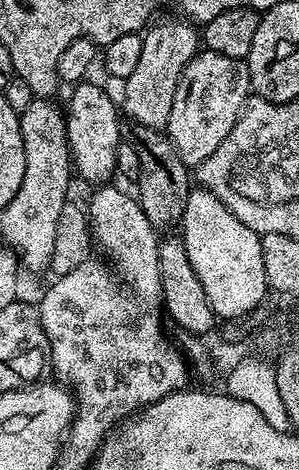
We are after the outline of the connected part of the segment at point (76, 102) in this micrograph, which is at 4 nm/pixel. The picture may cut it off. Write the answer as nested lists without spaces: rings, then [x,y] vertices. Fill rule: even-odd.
[[[92,81],[74,84],[71,100],[65,103],[67,117],[67,140],[71,146],[71,161],[74,170],[91,185],[107,185],[116,178],[117,149],[121,142],[119,119],[121,111],[111,100],[111,95],[103,87]]]

